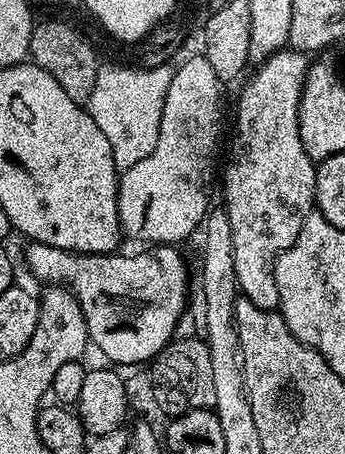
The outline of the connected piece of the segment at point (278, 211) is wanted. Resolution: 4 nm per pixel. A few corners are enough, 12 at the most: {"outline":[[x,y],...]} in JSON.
{"outline":[[308,57],[245,78],[221,170],[238,291],[274,265],[315,208],[298,108]]}

